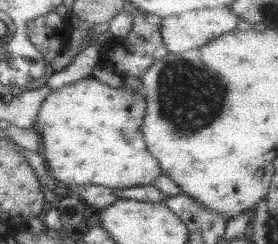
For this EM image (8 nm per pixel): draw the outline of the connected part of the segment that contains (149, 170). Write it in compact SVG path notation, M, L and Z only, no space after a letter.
M94 76L52 90L36 118L40 152L51 175L67 188L102 185L119 190L153 185L162 174L141 132L146 106L145 95L125 85L113 88Z

